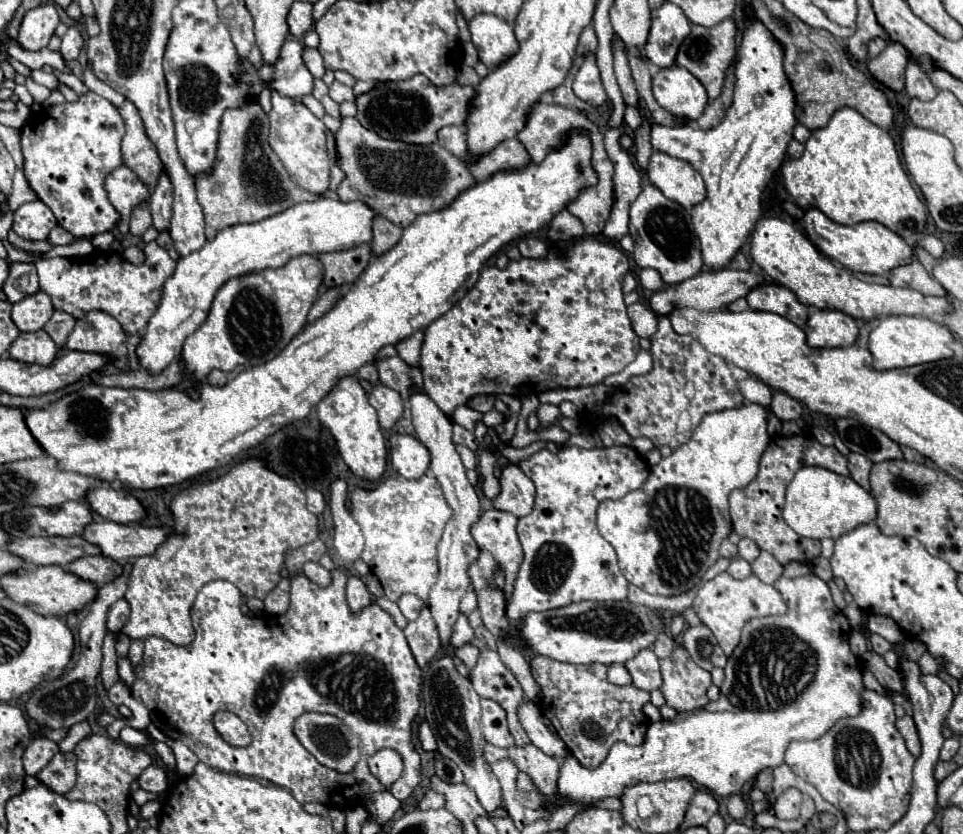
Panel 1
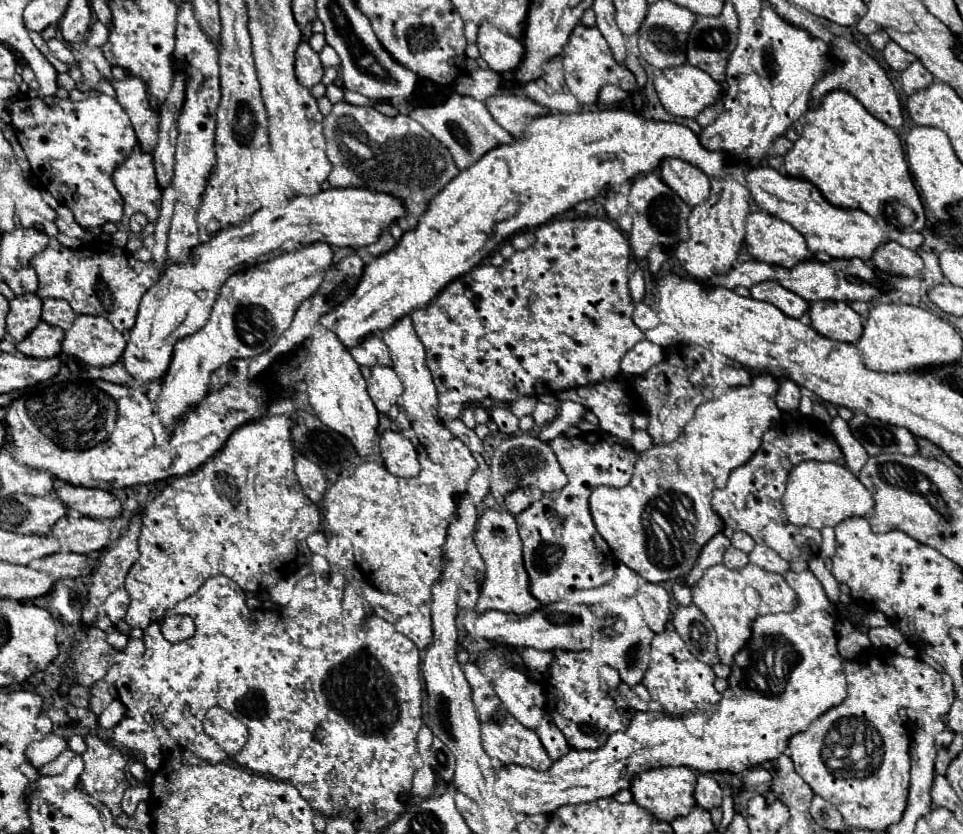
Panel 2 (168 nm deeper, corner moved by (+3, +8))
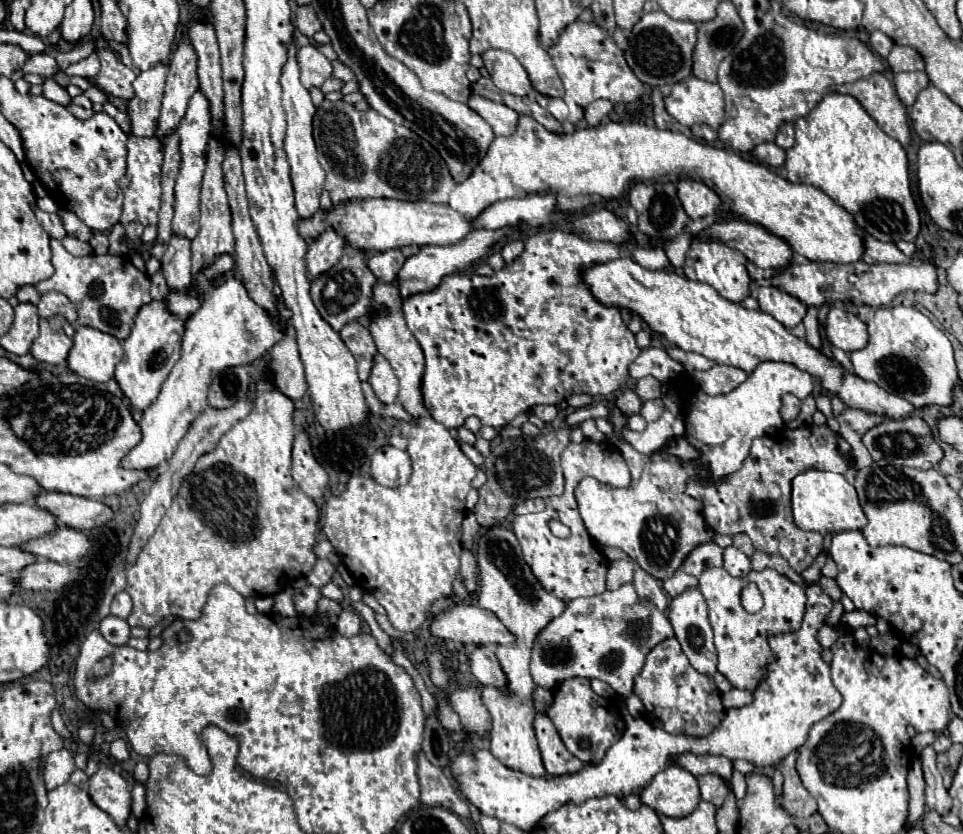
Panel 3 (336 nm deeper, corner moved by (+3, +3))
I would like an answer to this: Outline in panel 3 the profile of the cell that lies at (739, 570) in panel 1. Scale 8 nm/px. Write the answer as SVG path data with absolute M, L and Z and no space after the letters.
M736 547L724 549L724 569L734 577L746 577L752 571L750 559Z

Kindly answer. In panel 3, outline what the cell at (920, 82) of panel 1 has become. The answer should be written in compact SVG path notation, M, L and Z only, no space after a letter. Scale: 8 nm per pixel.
M912 71L912 73L894 73L894 85L902 103L910 107L916 101L916 95L922 89L926 89L930 81L924 71Z

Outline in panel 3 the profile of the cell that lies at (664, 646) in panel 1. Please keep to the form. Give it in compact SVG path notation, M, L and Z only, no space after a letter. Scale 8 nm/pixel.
M636 565L634 569L634 585L636 585L636 591L638 595L644 599L644 601L650 601L656 605L656 609L660 611L668 611L668 597L662 589L662 583L658 579L654 579L652 575L648 575L642 567Z

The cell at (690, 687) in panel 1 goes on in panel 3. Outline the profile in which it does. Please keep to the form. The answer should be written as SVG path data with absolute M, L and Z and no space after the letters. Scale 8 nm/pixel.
M666 639L658 643L648 655L642 671L634 679L634 695L644 703L646 717L672 735L688 737L706 737L710 735L724 719L726 709L720 701L720 691L710 675L698 673L676 639Z

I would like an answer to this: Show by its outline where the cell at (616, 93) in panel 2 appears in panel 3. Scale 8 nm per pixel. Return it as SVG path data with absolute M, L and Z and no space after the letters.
M598 99L598 101L594 101L594 103L590 103L590 105L586 107L584 119L586 119L586 123L588 123L590 127L596 127L596 125L600 125L600 123L606 119L606 115L608 115L612 109L614 109L614 105L612 105L610 101Z

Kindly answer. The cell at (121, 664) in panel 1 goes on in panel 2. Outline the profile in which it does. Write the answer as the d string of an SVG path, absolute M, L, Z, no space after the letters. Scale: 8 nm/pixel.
M110 630L108 634L106 634L106 642L116 650L116 652L122 652L124 648L126 648L126 644L128 644L128 636L124 636L122 632L118 632L118 630Z

